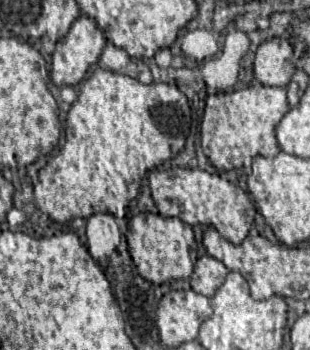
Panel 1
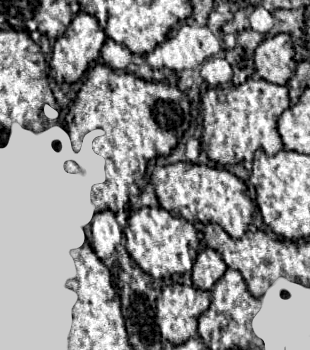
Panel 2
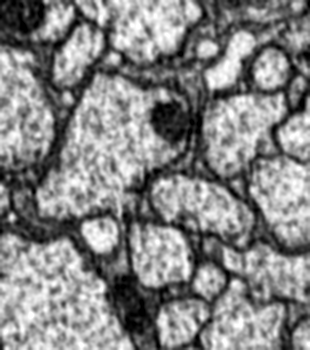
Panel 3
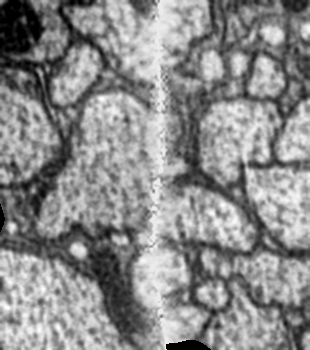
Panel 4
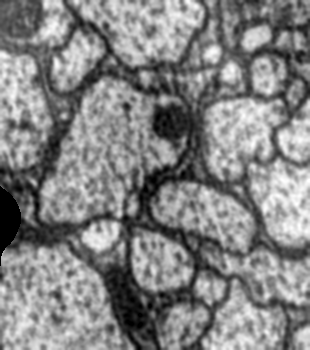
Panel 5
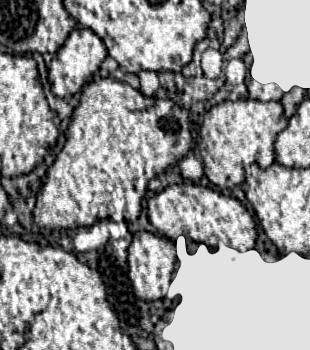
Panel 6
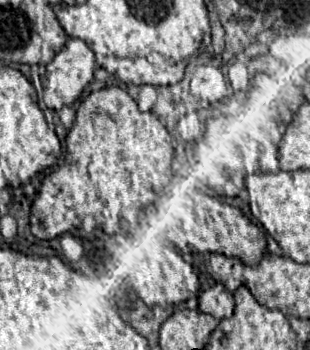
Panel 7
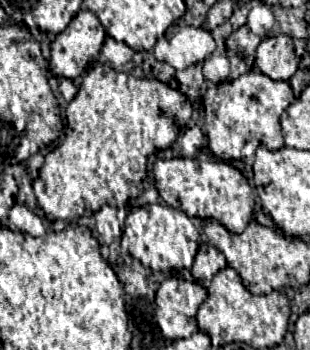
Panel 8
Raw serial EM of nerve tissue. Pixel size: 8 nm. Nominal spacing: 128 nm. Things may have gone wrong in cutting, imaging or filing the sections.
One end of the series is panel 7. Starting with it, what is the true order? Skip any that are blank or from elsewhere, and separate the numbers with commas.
7, 4, 6, 5, 3, 1, 2, 8

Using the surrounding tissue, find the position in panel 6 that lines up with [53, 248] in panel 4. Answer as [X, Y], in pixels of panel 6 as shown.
[52, 241]

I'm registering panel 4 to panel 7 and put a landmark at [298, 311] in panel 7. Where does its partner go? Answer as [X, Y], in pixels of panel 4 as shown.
[293, 309]

